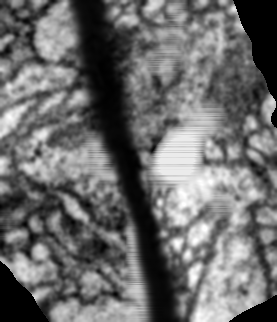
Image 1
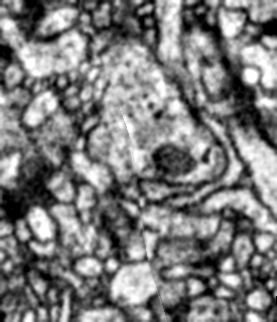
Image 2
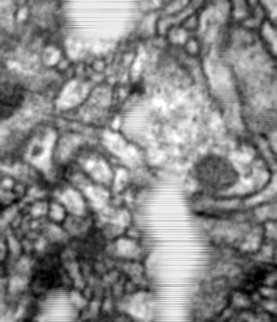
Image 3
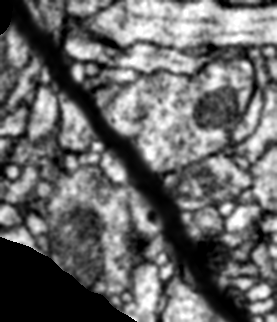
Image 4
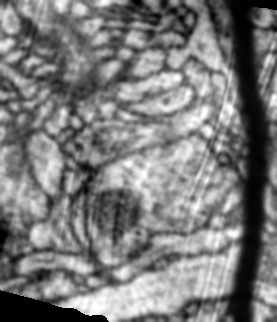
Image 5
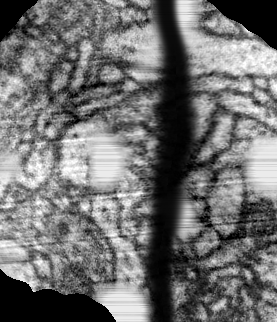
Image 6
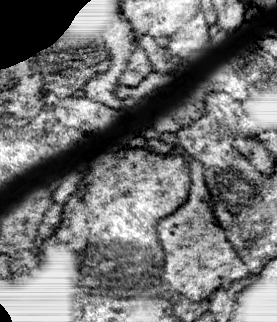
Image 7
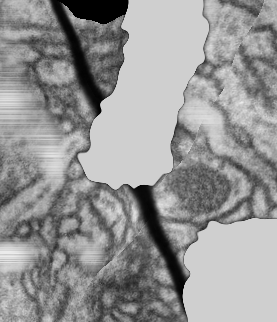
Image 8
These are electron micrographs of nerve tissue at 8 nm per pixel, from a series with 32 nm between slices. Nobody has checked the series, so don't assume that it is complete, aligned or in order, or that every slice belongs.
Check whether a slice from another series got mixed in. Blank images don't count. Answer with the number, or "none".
7

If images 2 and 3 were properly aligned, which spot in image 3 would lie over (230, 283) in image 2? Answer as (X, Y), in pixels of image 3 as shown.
(271, 296)

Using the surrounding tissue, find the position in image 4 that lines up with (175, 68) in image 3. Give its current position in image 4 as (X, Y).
(104, 93)

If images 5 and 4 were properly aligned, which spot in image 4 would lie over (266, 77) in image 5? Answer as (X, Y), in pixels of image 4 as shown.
(20, 154)

